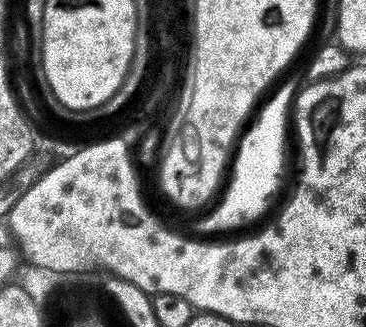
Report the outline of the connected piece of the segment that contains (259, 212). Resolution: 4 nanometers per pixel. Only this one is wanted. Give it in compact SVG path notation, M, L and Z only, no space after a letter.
M297 41L297 49L289 53L291 58L287 70L288 77L290 76L289 82L282 89L274 88L264 98L263 104L256 110L255 116L248 122L244 132L240 134L231 172L212 206L214 209L210 213L200 214L202 217L197 229L201 233L198 234L217 235L220 234L217 233L220 229L237 229L240 225L251 224L252 221L260 222L266 216L265 208L268 207L269 200L276 195L277 188L281 185L281 176L285 173L285 124L291 121L293 98L306 76L307 62L311 57L309 48L306 41Z

